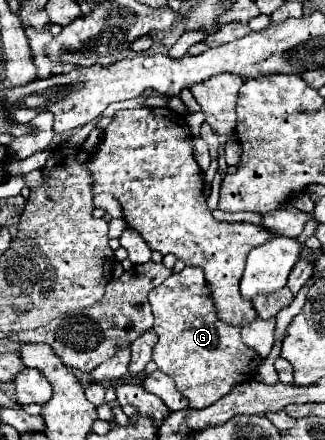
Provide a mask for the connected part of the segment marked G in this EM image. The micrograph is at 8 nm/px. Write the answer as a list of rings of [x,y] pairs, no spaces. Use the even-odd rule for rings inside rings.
[[[186,267],[182,273],[170,275],[162,285],[150,291],[148,301],[158,335],[152,359],[162,373],[174,379],[176,389],[190,407],[204,409],[230,393],[234,385],[254,379],[262,357],[242,343],[238,325],[226,325],[218,319],[202,269]]]

